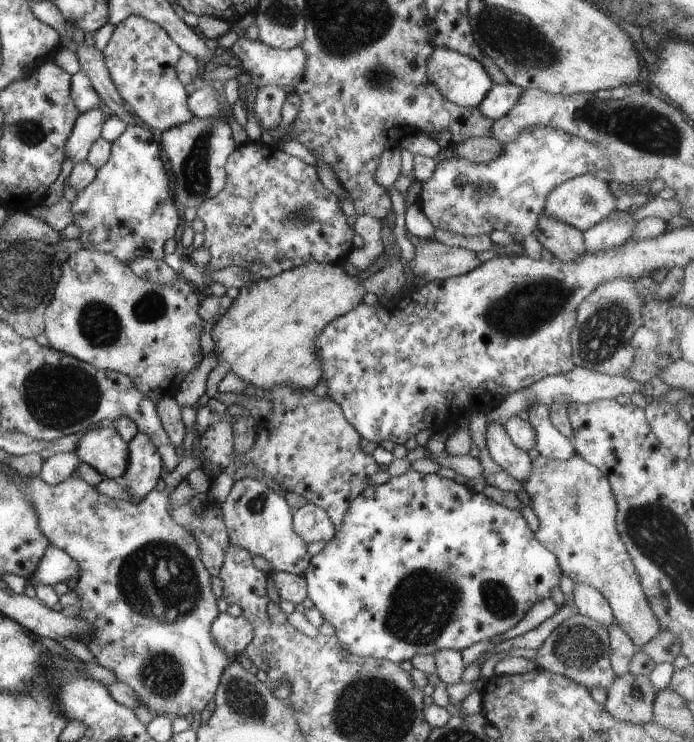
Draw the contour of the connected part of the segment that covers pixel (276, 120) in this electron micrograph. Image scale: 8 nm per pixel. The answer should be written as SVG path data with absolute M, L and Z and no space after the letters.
M266 84L258 88L255 112L265 130L275 130L282 122L282 105L287 94L280 85Z

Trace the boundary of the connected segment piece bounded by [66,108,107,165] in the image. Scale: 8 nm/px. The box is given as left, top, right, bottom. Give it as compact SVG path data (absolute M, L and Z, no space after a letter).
M104 108L88 110L75 120L72 134L66 143L66 158L74 165L87 160L93 142L101 136L102 125L106 122L107 111Z

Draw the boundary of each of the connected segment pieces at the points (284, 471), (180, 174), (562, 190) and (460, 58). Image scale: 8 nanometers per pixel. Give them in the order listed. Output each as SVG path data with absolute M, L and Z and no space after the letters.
M272 386L272 390L264 390L264 400L274 404L270 418L263 420L268 430L258 430L252 448L240 458L240 463L234 468L241 466L244 462L254 462L265 473L275 478L278 486L284 493L296 493L298 496L323 508L336 526L336 532L340 532L342 518L348 510L352 499L368 488L367 480L378 469L378 464L372 454L365 454L360 446L362 436L346 420L340 405L337 405L330 396L318 397L314 390L296 390L294 386Z
M192 118L184 124L167 128L160 136L160 146L168 156L174 174L174 198L184 208L198 208L226 186L225 167L236 150L232 129L226 120Z
M587 174L579 175L556 186L548 194L541 214L584 232L604 221L616 209L617 200L609 190L608 182Z
M437 48L434 50L428 57L426 70L428 70L428 80L432 81L442 96L448 102L464 108L477 108L493 85L490 75L481 62L450 49Z

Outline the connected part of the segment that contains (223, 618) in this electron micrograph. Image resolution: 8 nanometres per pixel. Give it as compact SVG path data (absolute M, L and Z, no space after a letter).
M226 613L218 614L212 622L211 632L214 640L232 658L242 653L254 638L254 628L244 616L232 617Z

